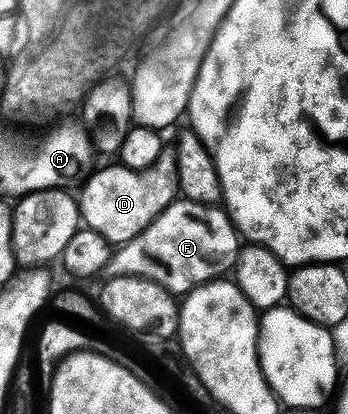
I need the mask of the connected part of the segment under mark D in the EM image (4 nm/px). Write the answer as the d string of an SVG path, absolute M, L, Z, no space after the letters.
M163 150L162 156L147 171L133 171L121 165L115 167L106 167L95 170L94 174L86 180L81 188L80 210L82 212L82 222L87 228L100 237L104 237L111 245L121 245L140 237L153 225L162 214L170 208L171 205L179 198L178 189L178 157L173 150Z

